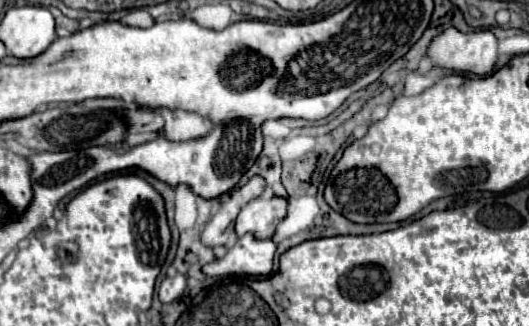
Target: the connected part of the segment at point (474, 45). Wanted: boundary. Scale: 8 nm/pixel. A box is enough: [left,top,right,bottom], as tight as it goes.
[427,27,497,75]

